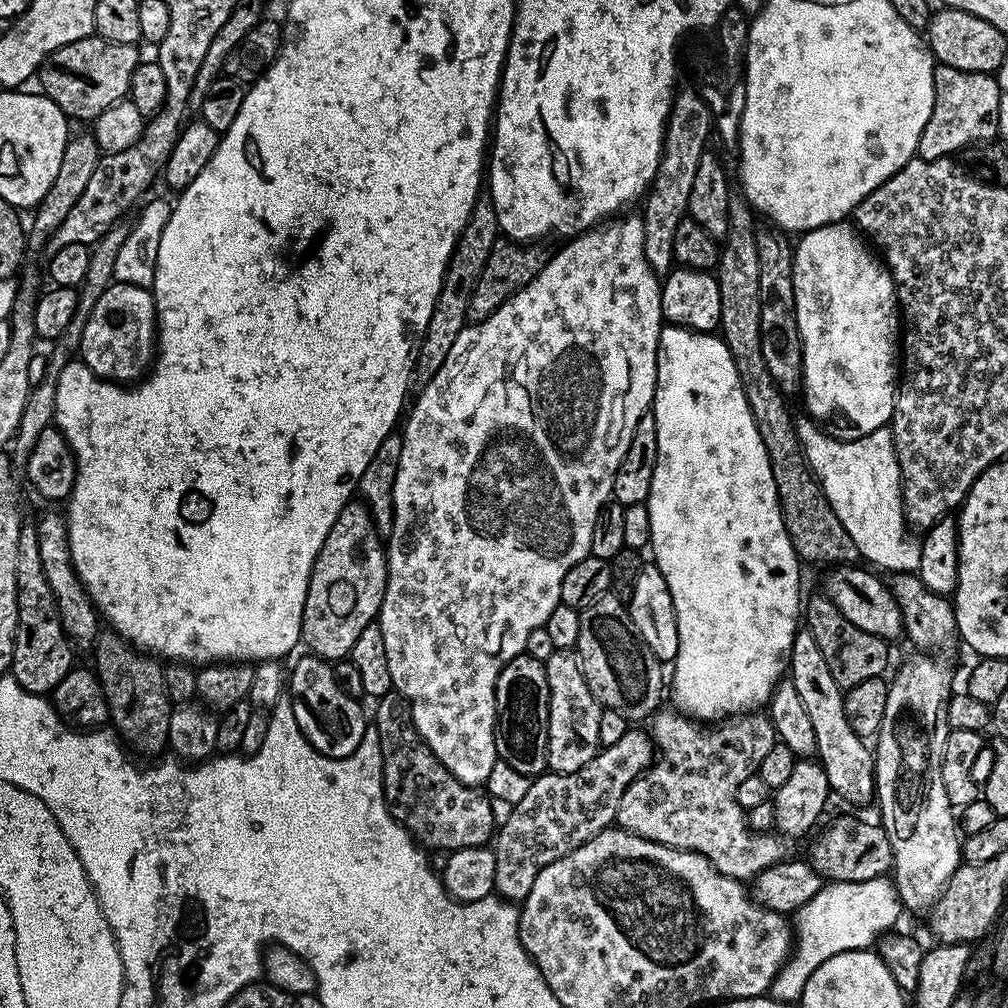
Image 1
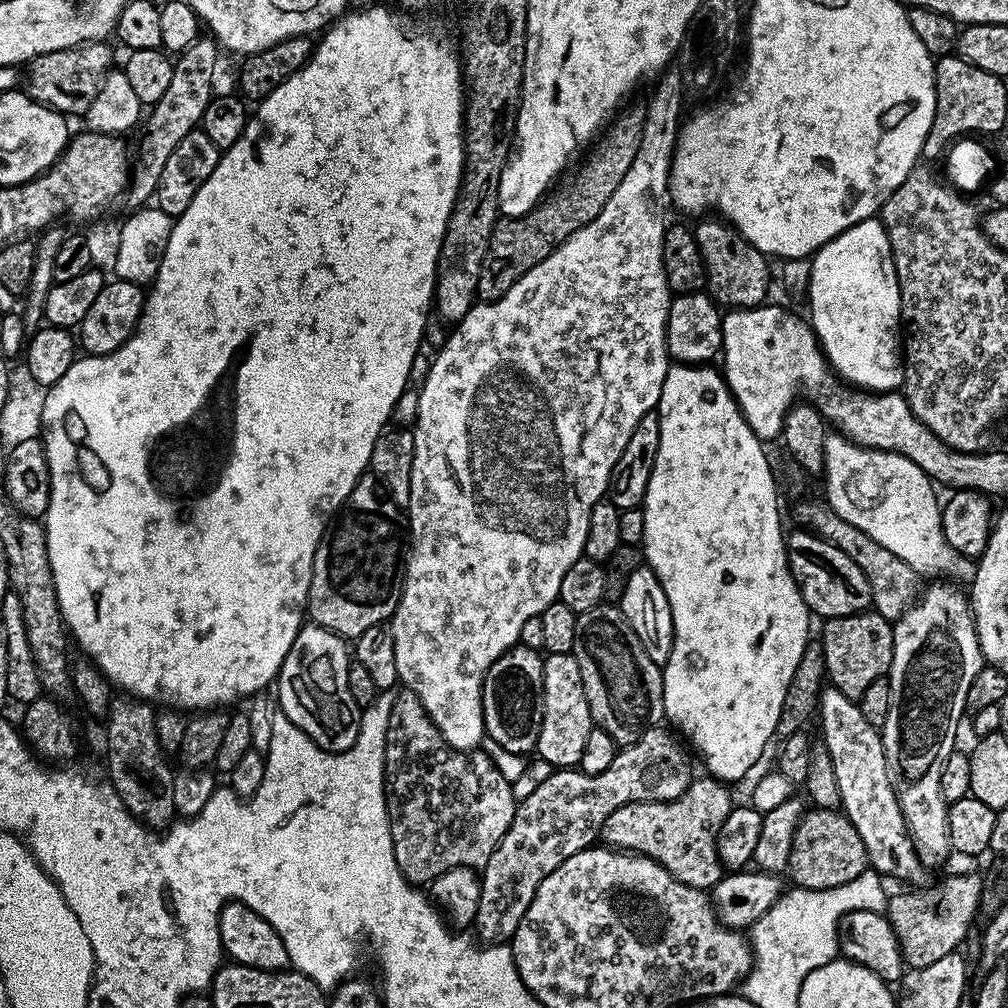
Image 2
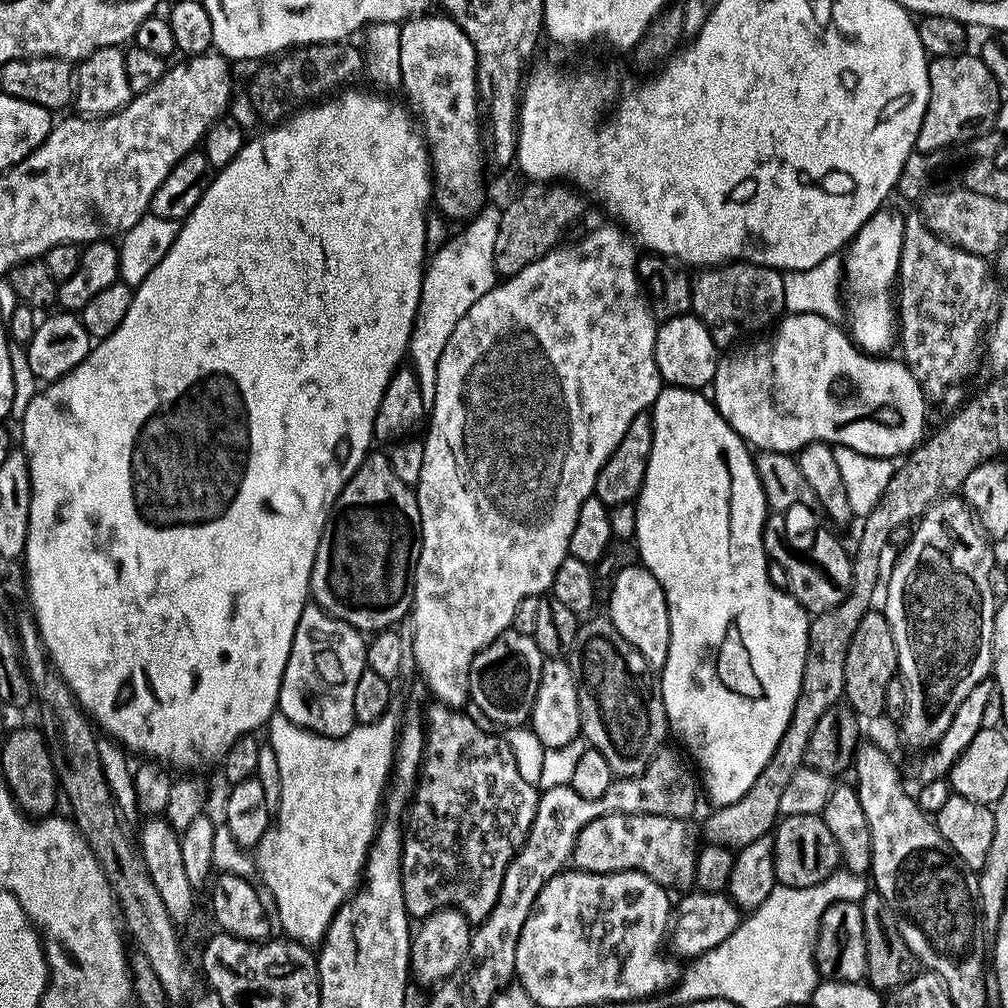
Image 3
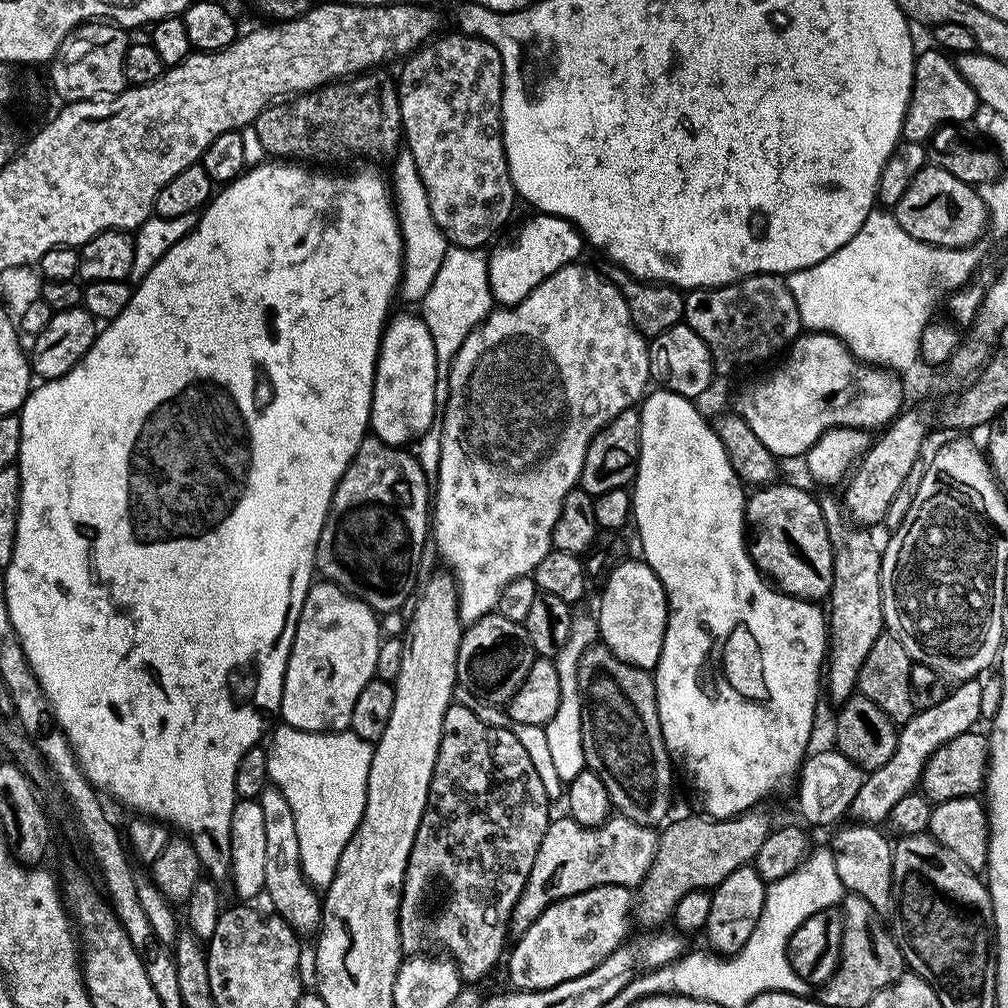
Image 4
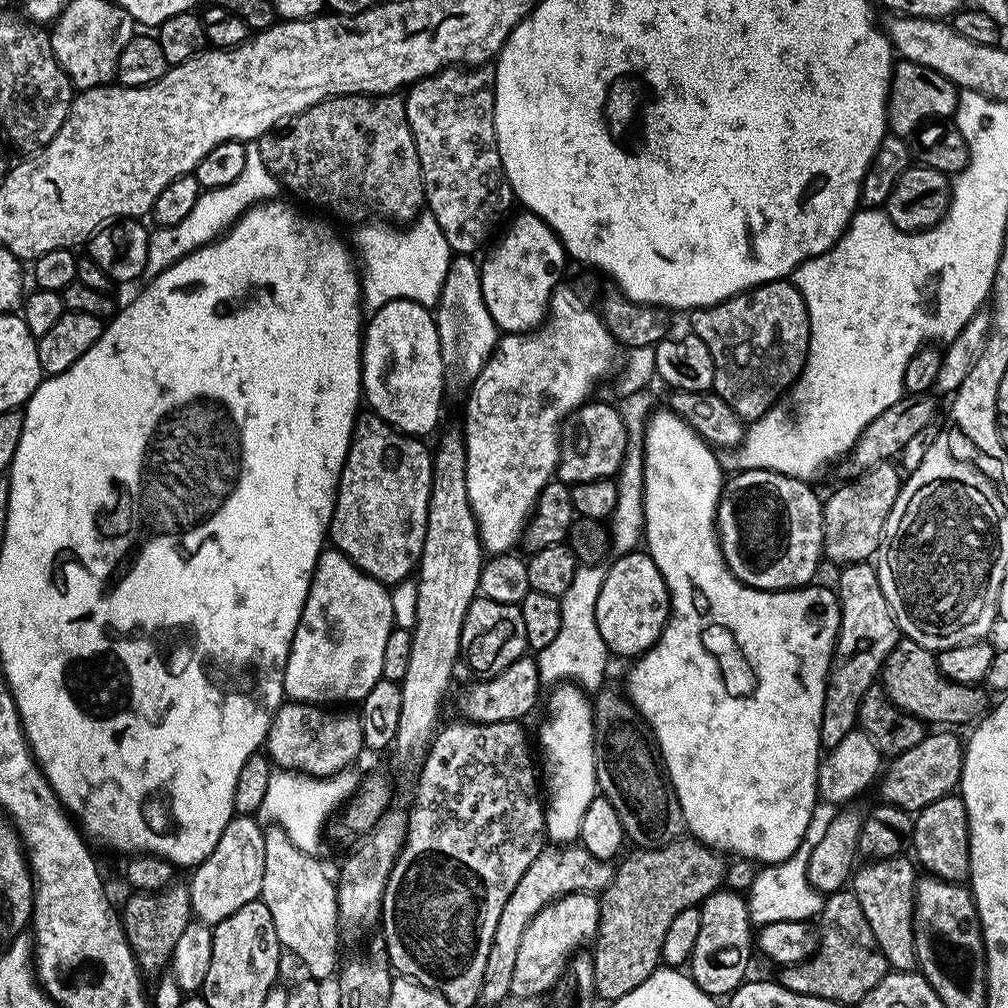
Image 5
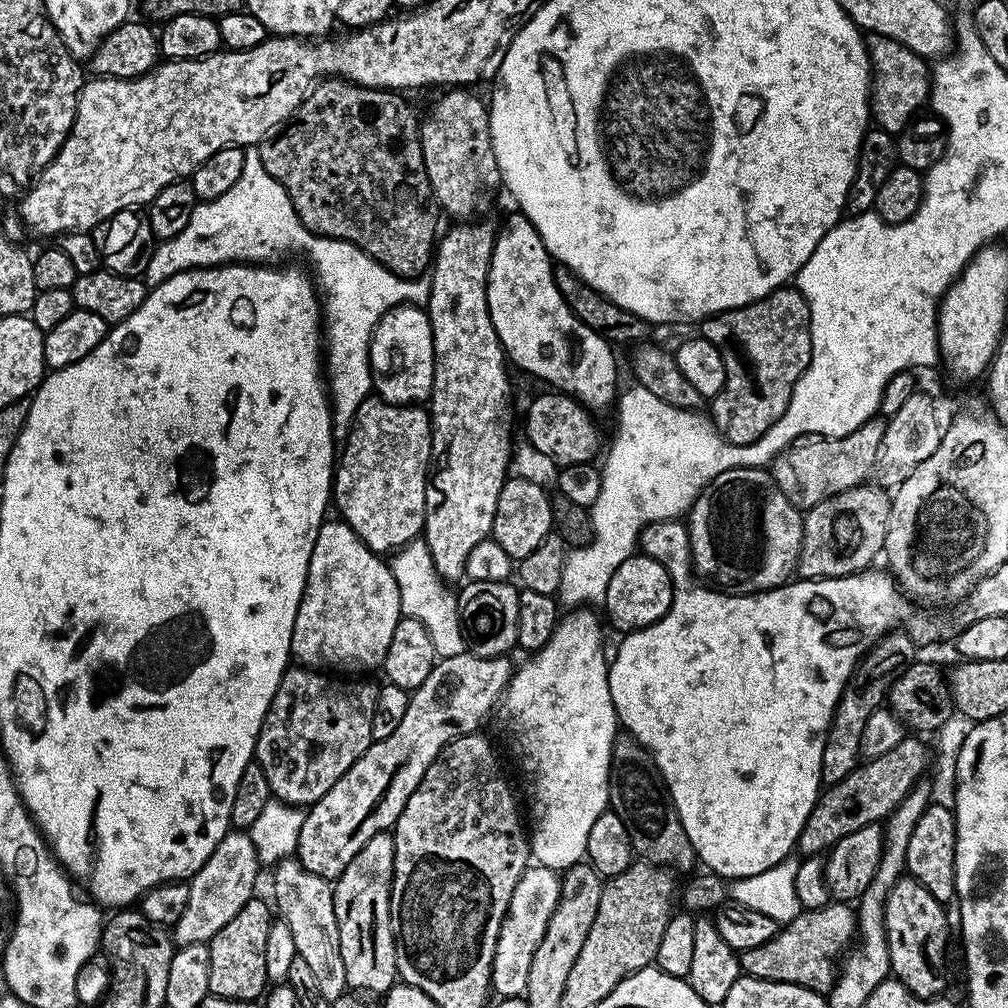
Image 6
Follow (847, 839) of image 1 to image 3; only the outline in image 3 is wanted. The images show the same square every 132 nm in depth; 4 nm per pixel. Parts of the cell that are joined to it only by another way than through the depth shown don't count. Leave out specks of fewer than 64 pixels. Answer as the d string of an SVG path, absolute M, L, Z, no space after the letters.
M814 813L784 816L771 833L774 846L774 874L777 885L785 888L805 888L820 884L834 874L842 864L840 847L826 826L823 815Z

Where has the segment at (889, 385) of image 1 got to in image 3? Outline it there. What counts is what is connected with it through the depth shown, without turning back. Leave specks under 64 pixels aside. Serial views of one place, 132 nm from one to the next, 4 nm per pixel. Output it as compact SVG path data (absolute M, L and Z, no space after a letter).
M888 211L875 212L852 237L842 256L842 288L846 293L846 320L848 316L846 328L852 339L856 341L856 347L869 354L887 353L887 348L891 344L893 347L898 340L898 312L894 307L893 292L900 274L900 255L906 216L905 213Z

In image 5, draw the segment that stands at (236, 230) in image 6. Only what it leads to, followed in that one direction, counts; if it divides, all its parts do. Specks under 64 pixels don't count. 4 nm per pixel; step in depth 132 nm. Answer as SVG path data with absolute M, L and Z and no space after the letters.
M246 147L246 170L230 182L230 186L218 186L201 191L198 202L194 202L194 210L178 222L178 226L162 228L159 226L151 229L148 237L148 249L146 250L146 270L144 276L151 278L162 274L174 262L178 262L186 254L198 250L203 244L208 244L218 236L224 235L237 218L255 204L277 199L281 195L282 189L276 179L266 170L262 162L262 154L259 147Z

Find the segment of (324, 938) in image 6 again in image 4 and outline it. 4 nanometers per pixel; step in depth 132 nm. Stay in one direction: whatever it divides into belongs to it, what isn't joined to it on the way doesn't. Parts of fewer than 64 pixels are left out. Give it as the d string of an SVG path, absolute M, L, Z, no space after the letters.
M275 786L262 790L259 796L266 833L266 882L264 892L272 899L275 915L289 924L297 934L315 933L320 926L322 896L304 877L298 850L298 826L294 822L294 810L286 802L286 794Z

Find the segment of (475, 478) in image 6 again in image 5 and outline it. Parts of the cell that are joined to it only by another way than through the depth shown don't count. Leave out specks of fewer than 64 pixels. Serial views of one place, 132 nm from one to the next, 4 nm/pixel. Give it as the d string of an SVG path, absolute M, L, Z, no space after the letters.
M459 431L456 432L448 432L444 437L440 440L440 445L437 448L434 448L434 455L432 457L432 493L430 494L430 502L428 503L428 521L426 522L426 542L424 543L424 549L422 550L422 554L420 555L420 562L418 565L418 579L416 580L416 589L418 590L418 614L416 615L416 626L411 629L412 634L412 649L410 650L410 666L406 666L406 674L404 675L403 681L400 684L400 689L402 690L402 718L398 718L398 734L396 735L396 743L394 745L394 753L396 752L396 756L400 760L416 760L419 761L421 757L423 757L434 733L437 731L438 723L436 724L436 719L440 716L440 703L444 700L444 695L448 692L448 683L452 680L452 671L456 668L456 660L458 664L458 657L460 656L460 635L462 634L462 622L466 618L466 610L470 606L470 602L475 600L478 595L478 589L480 586L480 570L484 567L484 562L486 559L486 553L480 542L480 531L478 530L478 526L476 525L476 519L474 518L474 514L472 513L472 507L470 506L470 502L468 501L468 494L466 492L466 458L464 457L464 441L462 439L461 433Z

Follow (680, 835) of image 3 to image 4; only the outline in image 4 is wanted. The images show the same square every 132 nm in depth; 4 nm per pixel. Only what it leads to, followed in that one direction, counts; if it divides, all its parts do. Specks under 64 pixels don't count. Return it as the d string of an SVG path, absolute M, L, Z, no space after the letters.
M567 814L549 819L542 846L534 858L526 886L512 911L513 933L525 932L554 902L582 894L598 886L617 884L635 889L646 878L654 862L658 832L619 814L609 816L605 824L587 828Z

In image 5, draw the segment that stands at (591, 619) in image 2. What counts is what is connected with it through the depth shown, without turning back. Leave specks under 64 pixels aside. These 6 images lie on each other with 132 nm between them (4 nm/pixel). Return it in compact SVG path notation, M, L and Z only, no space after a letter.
M604 686L595 693L592 705L592 721L594 722L594 750L596 751L596 782L598 785L599 795L605 796L610 802L610 806L614 806L614 810L618 810L618 818L622 818L622 826L624 827L624 835L629 841L633 840L633 845L642 848L661 848L670 842L681 839L685 835L686 825L684 823L684 815L682 814L682 806L676 797L676 791L672 789L672 783L668 781L668 772L664 769L664 759L660 757L660 747L656 741L655 734L652 733L652 727L640 717L640 712L633 705L631 700L623 691L615 692L614 689Z

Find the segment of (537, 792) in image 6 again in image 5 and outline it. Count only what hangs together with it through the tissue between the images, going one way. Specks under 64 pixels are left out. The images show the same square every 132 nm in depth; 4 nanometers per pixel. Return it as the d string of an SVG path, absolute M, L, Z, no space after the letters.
M564 684L553 687L551 692L548 717L540 728L540 748L545 756L544 768L542 764L542 788L546 793L544 831L549 841L568 846L579 841L582 814L586 814L586 806L598 795L594 722L589 697L584 697L585 689Z

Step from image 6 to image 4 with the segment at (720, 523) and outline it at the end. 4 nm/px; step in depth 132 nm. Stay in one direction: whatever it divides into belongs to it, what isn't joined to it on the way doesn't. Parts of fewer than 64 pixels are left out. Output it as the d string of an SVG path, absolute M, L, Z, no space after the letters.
M780 483L757 487L756 493L747 497L744 527L748 554L779 591L802 600L823 601L832 591L834 558L820 501L796 484Z

